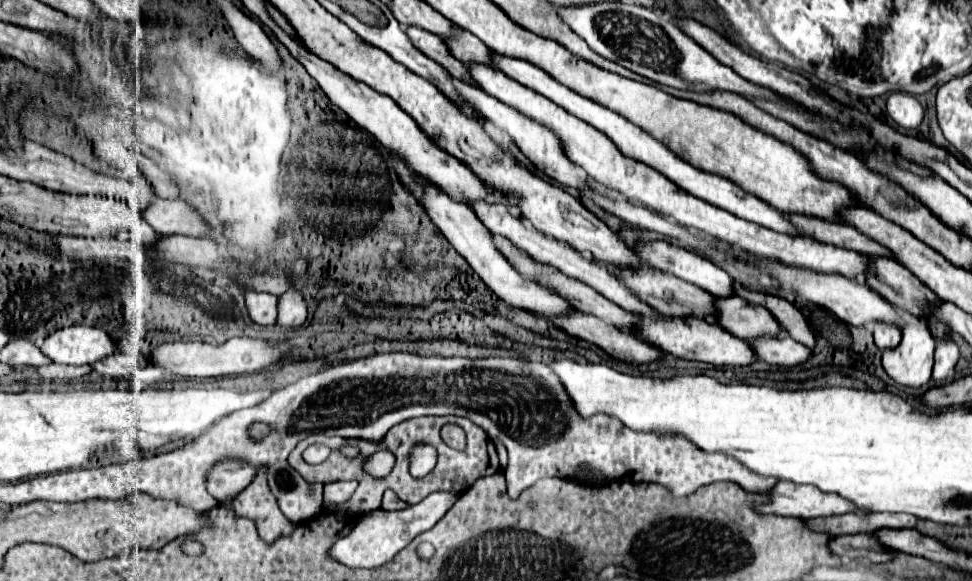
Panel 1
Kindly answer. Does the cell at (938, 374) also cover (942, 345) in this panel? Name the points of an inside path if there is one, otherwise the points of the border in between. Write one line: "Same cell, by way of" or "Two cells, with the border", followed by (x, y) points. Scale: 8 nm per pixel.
Same cell, by way of (942, 370)

